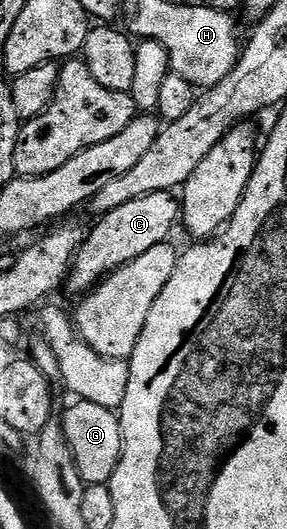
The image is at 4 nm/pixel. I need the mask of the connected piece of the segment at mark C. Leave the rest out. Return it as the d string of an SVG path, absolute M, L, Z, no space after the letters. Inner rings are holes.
M157 192L144 198L132 198L124 206L116 206L108 214L97 217L98 225L87 231L86 241L74 255L74 264L66 278L65 287L74 292L89 293L98 287L111 272L124 267L128 262L148 254L152 246L167 243L171 239L170 231L180 220L180 200L174 192Z

